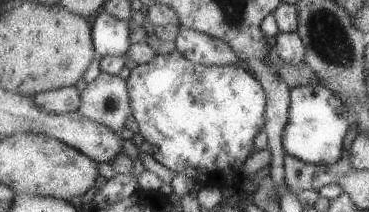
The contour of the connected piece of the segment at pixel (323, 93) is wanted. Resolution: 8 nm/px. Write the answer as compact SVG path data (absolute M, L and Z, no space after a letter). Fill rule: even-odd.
M302 84L292 91L290 123L285 129L285 149L311 164L332 165L343 159L344 143L352 127L349 105L326 84Z

